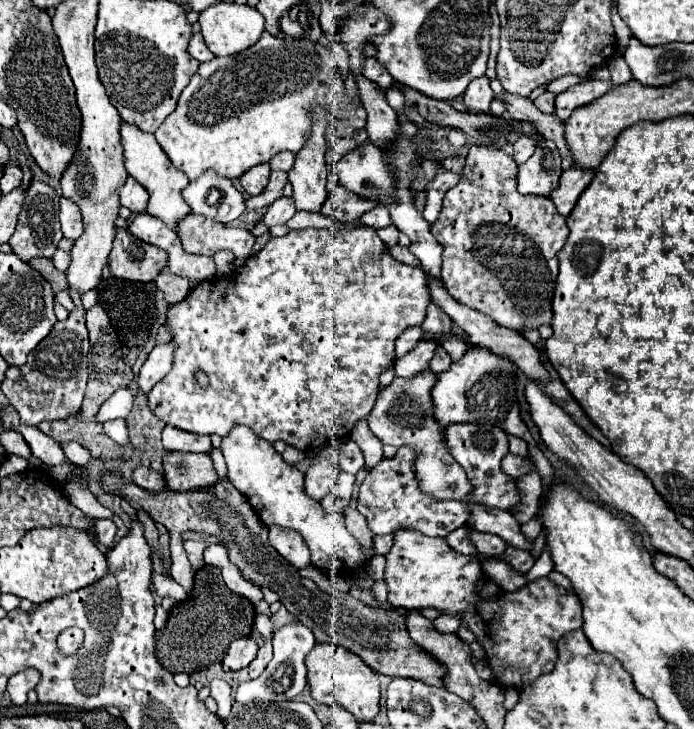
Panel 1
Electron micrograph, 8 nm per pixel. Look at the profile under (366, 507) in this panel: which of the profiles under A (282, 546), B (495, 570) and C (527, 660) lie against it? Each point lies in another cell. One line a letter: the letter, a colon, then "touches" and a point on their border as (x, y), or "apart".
A: apart
B: apart
C: touches (419, 533)

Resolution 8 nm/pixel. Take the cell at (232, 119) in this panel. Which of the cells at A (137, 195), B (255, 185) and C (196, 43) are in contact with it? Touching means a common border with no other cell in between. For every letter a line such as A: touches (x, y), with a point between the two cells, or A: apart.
A: apart
B: touches (252, 167)
C: touches (207, 61)

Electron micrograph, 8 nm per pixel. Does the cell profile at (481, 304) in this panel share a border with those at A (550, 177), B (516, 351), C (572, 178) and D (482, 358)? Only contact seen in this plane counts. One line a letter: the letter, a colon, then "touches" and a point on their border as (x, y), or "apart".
A: touches (522, 193)
B: touches (477, 310)
C: touches (556, 207)
D: apart

